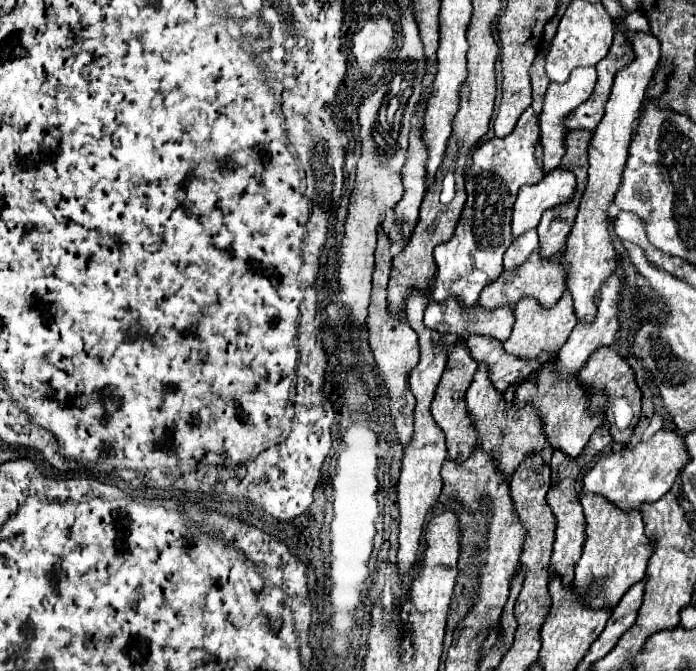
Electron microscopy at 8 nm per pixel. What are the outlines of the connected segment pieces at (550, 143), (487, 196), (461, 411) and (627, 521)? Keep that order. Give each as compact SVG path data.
M578 67L576 71L572 71L570 79L564 83L564 85L558 85L558 83L550 83L548 91L546 91L546 99L544 99L544 111L540 115L540 139L542 139L542 147L544 147L544 171L552 171L560 165L564 153L566 153L566 125L564 125L564 119L578 107L582 105L590 95L592 95L592 89L596 85L596 67Z
M520 117L516 129L510 135L502 139L494 137L472 153L472 165L468 167L466 175L468 201L462 209L452 239L436 245L434 249L434 259L438 265L438 275L432 291L434 299L446 299L454 295L466 307L474 305L480 297L480 291L492 279L496 279L496 275L500 275L500 269L504 269L502 255L514 241L510 223L518 189L522 185L538 183L544 175L542 167L534 161L532 147L536 143L536 137L528 133L526 123L530 125L532 117L530 121L524 121L524 117Z
M458 337L456 343L454 343L454 349L448 357L448 363L446 363L446 369L442 373L442 379L438 383L438 389L436 389L436 397L432 401L432 417L434 421L438 423L438 427L446 433L446 445L448 445L448 453L450 453L450 459L466 459L474 447L476 447L476 439L478 439L478 431L474 427L474 421L468 413L468 407L466 407L466 391L468 391L468 383L476 371L478 363L472 359L470 351L468 351L468 345L466 345L466 339L464 337Z
M584 495L580 503L586 515L586 543L576 563L574 583L592 607L614 609L622 595L646 577L646 563L652 555L654 541L644 533L640 511L624 511L604 495Z

